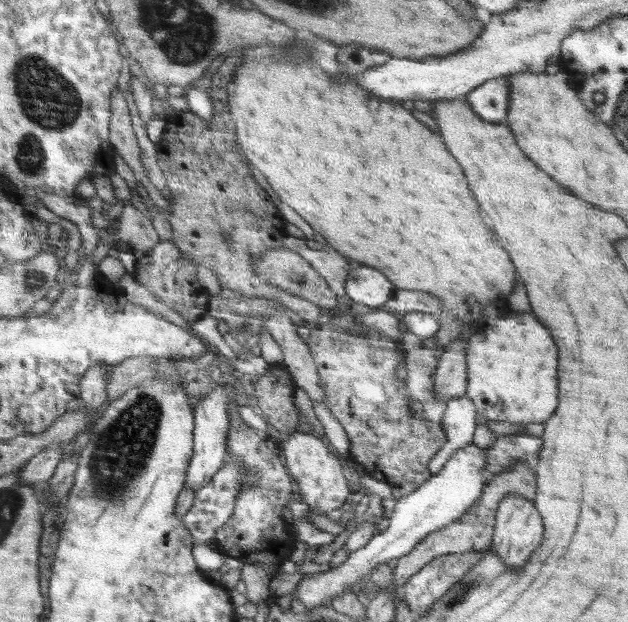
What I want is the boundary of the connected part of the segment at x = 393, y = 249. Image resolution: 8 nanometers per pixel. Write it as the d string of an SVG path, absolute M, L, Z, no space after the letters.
M257 49L241 52L246 61L235 69L237 79L227 83L229 107L245 157L265 176L280 201L293 207L341 255L371 267L381 267L399 289L431 293L441 301L443 312L465 319L468 325L461 336L444 347L438 359L433 390L435 396L446 403L467 394L465 347L473 333L472 322L482 317L481 311L487 305L511 295L517 273L509 253L497 243L491 227L483 221L479 203L469 191L461 165L449 155L441 137L411 117L396 100L379 99L379 109L371 113L367 107L371 95L351 77L341 77L331 83L317 65L277 61L279 50L275 50L275 55L271 53L273 61L265 51L271 53Z

